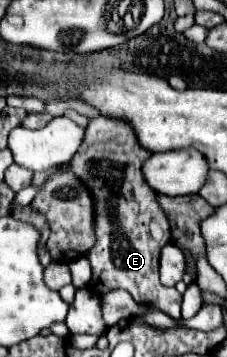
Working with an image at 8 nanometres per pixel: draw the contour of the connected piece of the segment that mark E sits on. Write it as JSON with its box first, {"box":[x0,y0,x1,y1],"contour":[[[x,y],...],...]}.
{"box":[68,116,180,318],"contour":[[[98,116],[90,120],[86,138],[70,162],[68,170],[90,186],[96,206],[96,246],[88,252],[92,264],[90,288],[100,296],[112,290],[126,290],[136,302],[148,302],[164,314],[180,318],[180,292],[162,286],[158,278],[158,258],[162,246],[170,242],[170,226],[156,202],[156,192],[142,174],[142,164],[148,156],[152,154],[140,148],[136,132],[124,120]]]}

